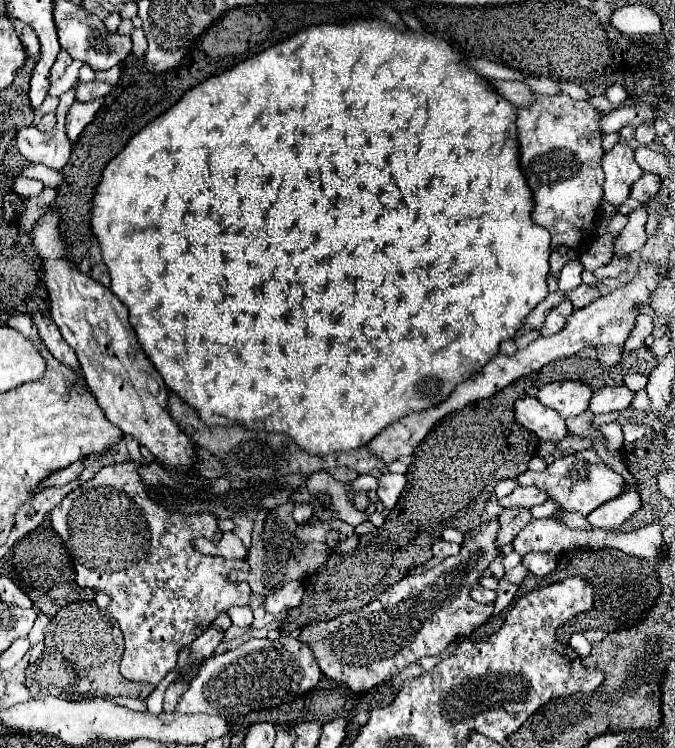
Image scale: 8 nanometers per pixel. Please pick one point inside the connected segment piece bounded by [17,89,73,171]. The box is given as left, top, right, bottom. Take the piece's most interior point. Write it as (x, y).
(52, 149)

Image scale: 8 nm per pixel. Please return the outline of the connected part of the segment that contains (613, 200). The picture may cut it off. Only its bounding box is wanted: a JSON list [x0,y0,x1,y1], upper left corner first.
[603,143,643,207]

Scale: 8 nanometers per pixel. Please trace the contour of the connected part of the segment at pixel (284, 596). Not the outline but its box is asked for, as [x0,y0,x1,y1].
[265,581,303,614]

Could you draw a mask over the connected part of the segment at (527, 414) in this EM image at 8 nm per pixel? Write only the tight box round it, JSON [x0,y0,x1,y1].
[515,397,569,441]

